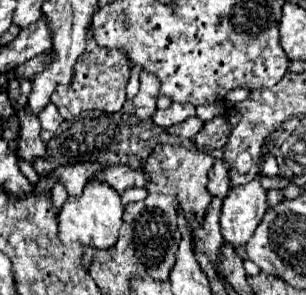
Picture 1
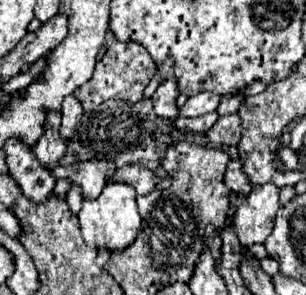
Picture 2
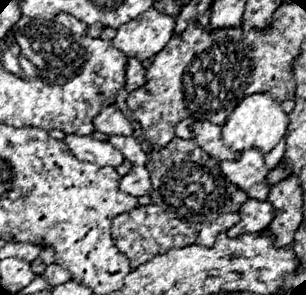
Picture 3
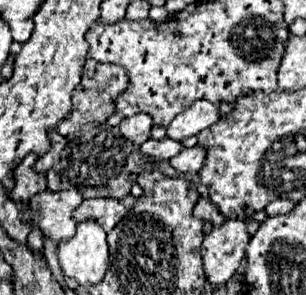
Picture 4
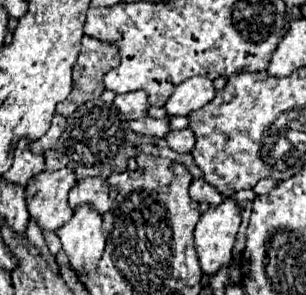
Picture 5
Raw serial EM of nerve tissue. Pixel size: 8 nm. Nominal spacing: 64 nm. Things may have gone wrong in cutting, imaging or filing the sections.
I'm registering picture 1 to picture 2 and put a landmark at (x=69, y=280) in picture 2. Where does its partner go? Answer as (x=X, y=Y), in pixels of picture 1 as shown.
(x=51, y=288)

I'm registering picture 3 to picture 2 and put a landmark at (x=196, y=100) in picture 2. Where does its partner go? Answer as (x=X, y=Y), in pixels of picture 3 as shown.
(x=109, y=162)

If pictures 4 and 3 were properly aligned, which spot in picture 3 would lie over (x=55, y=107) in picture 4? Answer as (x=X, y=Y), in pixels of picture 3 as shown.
(x=189, y=250)

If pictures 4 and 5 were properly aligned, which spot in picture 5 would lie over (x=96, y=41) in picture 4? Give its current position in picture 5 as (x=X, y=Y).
(x=94, y=17)

